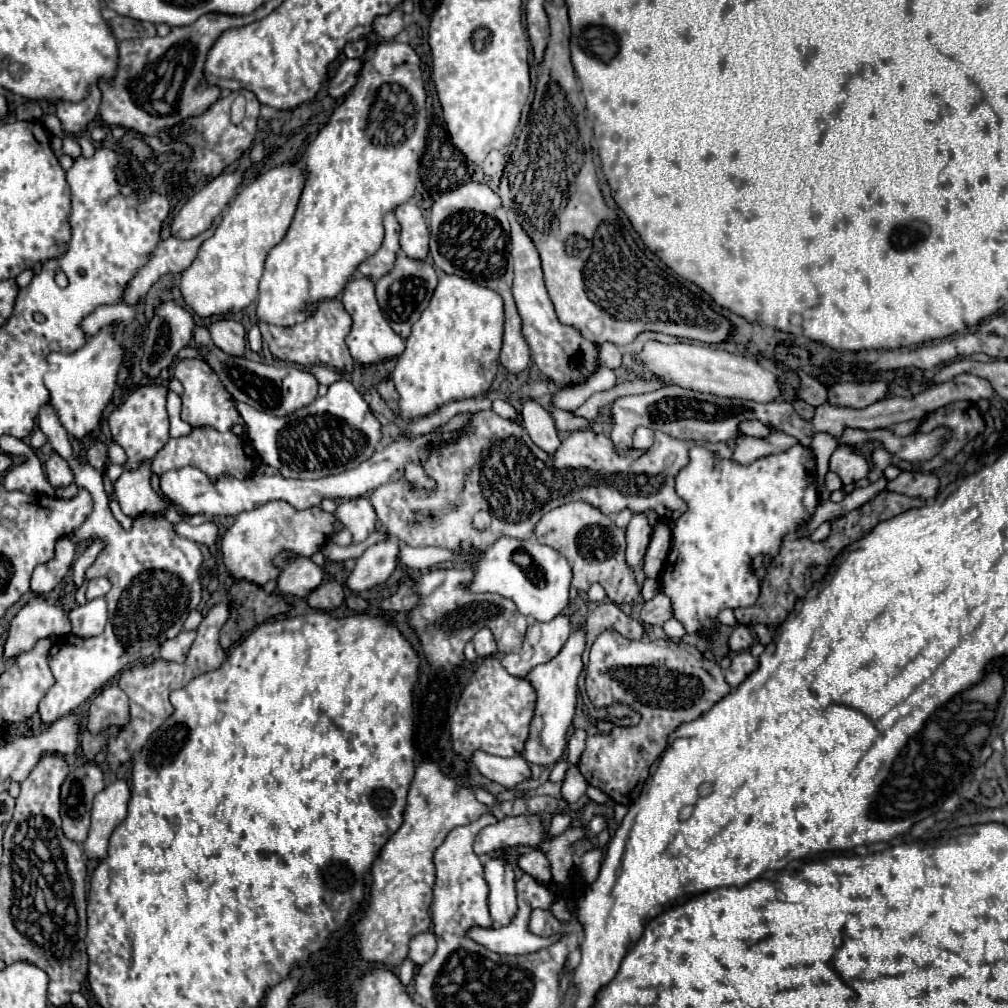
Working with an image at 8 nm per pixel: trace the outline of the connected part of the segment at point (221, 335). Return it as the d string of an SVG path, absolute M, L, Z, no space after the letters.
M233 319L215 321L209 329L213 343L229 355L245 355L245 329Z

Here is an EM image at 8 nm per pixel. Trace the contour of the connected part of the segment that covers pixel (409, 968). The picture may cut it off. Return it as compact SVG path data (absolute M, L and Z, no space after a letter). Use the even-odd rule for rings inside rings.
M405 959L405 961L403 961L403 965L399 967L399 979L401 979L401 983L403 983L405 987L407 987L407 985L413 981L413 971L415 971L413 961Z

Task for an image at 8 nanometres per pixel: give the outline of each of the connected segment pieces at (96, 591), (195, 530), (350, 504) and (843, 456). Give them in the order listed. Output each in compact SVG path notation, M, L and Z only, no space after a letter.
M99 577L99 579L91 579L87 583L87 601L91 599L97 599L97 597L105 597L105 593L109 591L109 581L105 581L105 577Z
M211 521L199 525L199 527L191 527L191 525L187 525L187 523L177 523L175 529L177 529L179 535L183 535L183 537L187 537L187 539L199 543L199 545L211 547L211 545L215 545L215 543L219 541L219 529L217 529L217 525L211 523Z
M365 497L343 501L337 507L335 517L345 525L347 531L351 531L355 543L365 541L367 535L375 529L375 521L377 521L375 509Z
M839 445L833 451L831 461L829 461L829 469L841 477L843 485L865 479L869 473L867 461L861 455L857 455L849 445Z

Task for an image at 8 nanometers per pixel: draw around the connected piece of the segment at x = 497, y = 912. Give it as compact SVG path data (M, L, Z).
M489 859L485 863L485 879L489 883L489 911L497 927L505 927L517 913L513 865L505 859Z

